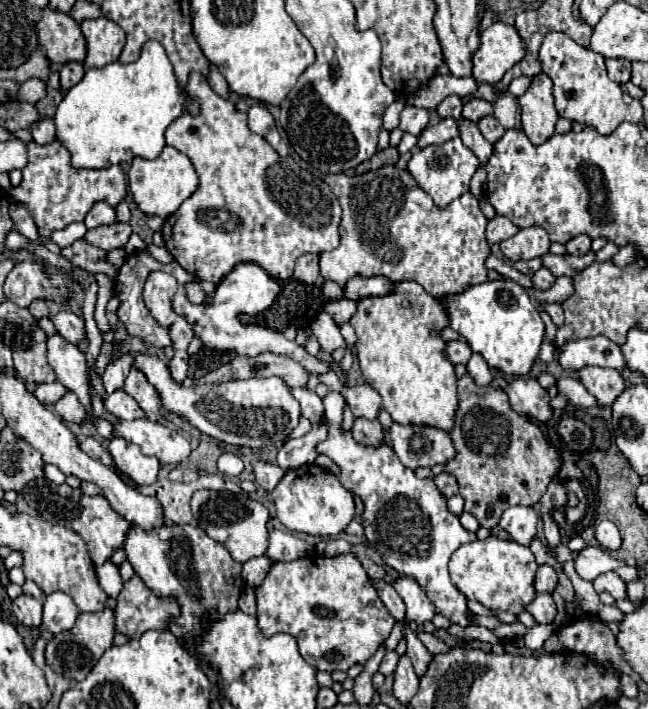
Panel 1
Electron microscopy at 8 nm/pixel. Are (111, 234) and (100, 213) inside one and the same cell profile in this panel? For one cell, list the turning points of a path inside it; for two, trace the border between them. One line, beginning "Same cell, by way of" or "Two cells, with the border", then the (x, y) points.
Two cells, with the border (89, 230), (94, 230), (96, 229), (96, 227), (112, 225), (112, 223), (117, 222)

